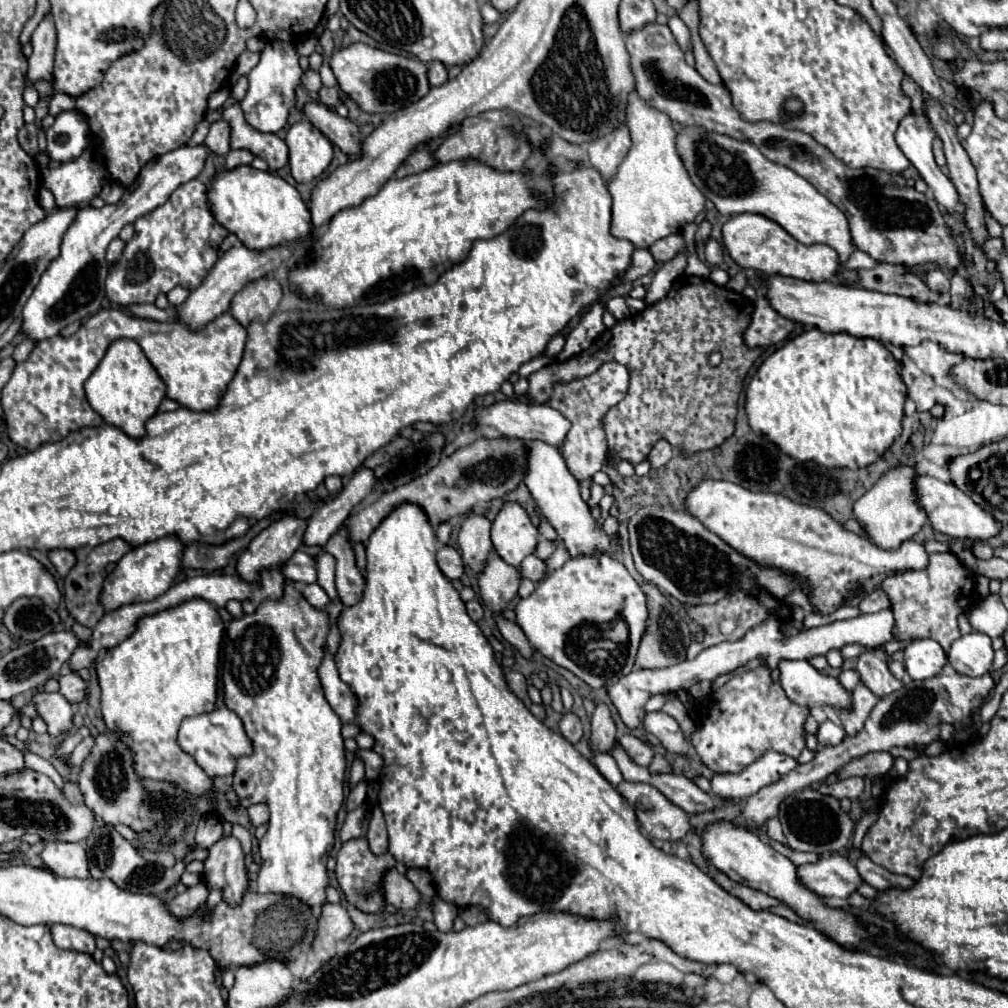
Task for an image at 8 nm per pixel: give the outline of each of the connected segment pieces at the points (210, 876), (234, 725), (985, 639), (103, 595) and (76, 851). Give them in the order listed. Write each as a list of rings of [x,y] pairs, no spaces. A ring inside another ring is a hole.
[[[226,837],[208,849],[202,877],[212,889],[224,891],[228,903],[238,903],[248,887],[248,873],[244,865],[244,853],[236,837]]]
[[[226,707],[184,719],[178,731],[178,745],[184,753],[194,757],[208,777],[234,773],[238,755],[250,755],[250,739],[246,739],[246,733],[242,731],[242,721]]]
[[[984,633],[962,635],[952,643],[950,649],[950,665],[968,677],[982,677],[990,673],[994,661],[994,649],[990,645],[990,637]]]
[[[158,539],[158,543],[144,543],[128,551],[116,565],[116,569],[104,579],[100,591],[100,605],[106,611],[116,611],[128,603],[146,603],[154,601],[162,593],[168,591],[172,579],[178,575],[178,551],[182,551],[182,543],[178,539]]]
[[[46,843],[42,859],[46,867],[60,877],[90,877],[86,851],[80,843]]]

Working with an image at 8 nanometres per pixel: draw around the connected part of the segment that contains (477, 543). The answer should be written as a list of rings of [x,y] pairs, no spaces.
[[[470,515],[458,535],[458,545],[464,563],[474,575],[480,575],[486,567],[486,559],[492,551],[490,521],[484,515]]]

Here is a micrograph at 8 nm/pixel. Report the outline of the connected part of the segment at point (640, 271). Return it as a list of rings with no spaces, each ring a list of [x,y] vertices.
[[[636,249],[632,265],[630,265],[630,271],[626,271],[624,279],[634,281],[634,279],[650,273],[650,269],[654,269],[654,265],[656,265],[656,261],[654,261],[650,249]]]

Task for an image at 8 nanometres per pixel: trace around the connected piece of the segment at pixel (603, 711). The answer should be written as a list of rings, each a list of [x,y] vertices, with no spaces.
[[[604,703],[596,705],[592,715],[592,731],[590,731],[590,749],[594,753],[610,753],[616,741],[616,725],[610,717],[610,709]]]

